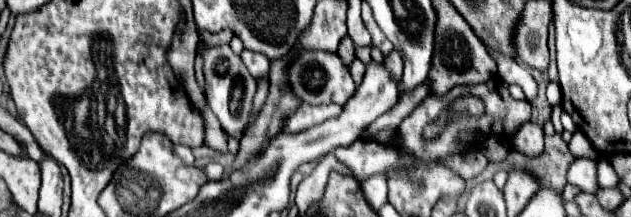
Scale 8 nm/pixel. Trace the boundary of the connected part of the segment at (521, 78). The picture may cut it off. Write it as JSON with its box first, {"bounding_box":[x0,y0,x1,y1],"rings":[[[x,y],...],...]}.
{"bounding_box":[487,48,537,100],"rings":[[[487,48],[489,56],[497,62],[499,68],[499,78],[507,84],[519,84],[525,92],[527,100],[533,100],[537,96],[537,82],[533,80],[533,76],[511,56],[505,56],[501,50],[491,50]]]}

